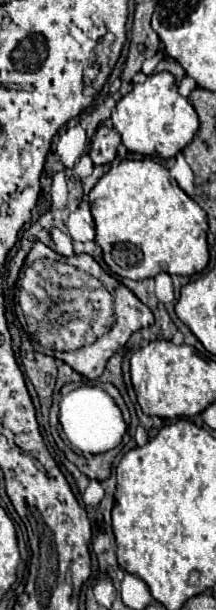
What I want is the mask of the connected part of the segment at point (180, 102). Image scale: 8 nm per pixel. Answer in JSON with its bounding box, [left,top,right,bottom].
[111,72,199,160]

